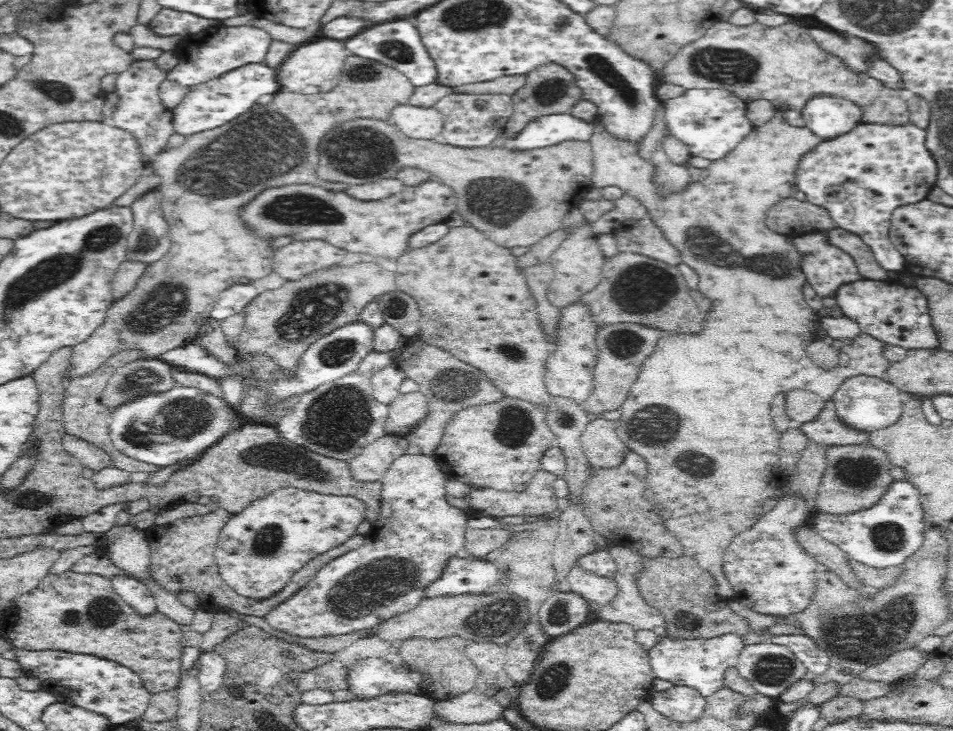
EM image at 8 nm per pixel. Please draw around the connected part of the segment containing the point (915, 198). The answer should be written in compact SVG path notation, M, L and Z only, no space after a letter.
M866 123L834 140L817 142L814 148L806 151L799 158L795 168L793 179L799 190L798 196L802 196L812 205L826 208L838 228L860 236L862 241L872 249L878 265L886 272L902 273L907 267L905 258L889 240L892 212L904 204L914 204L927 199L928 191L933 187L930 184L935 184L937 167L923 145L925 134L925 129L913 124L888 126Z

